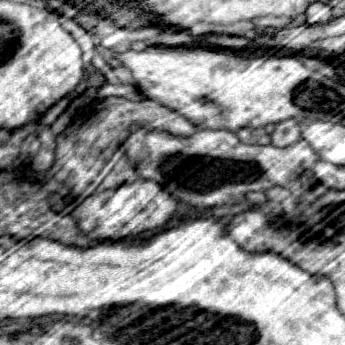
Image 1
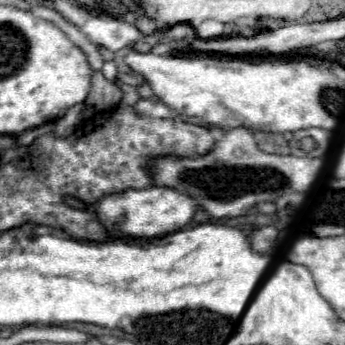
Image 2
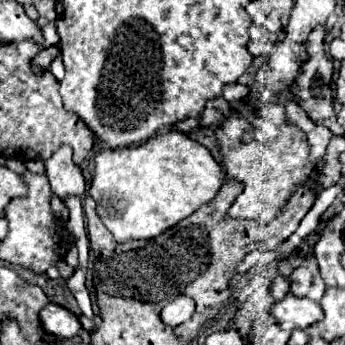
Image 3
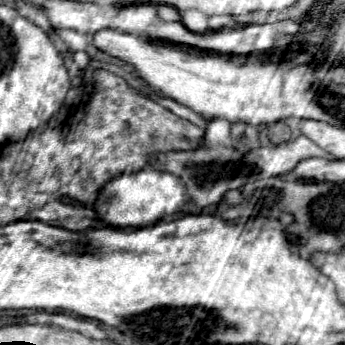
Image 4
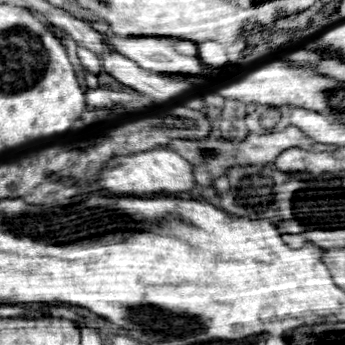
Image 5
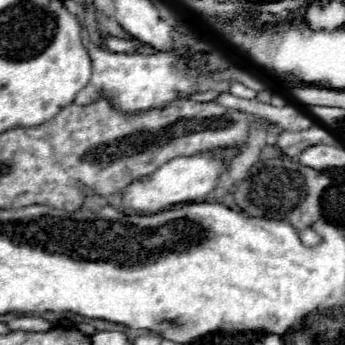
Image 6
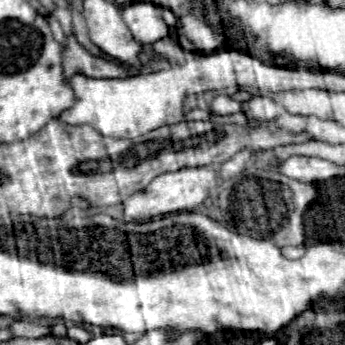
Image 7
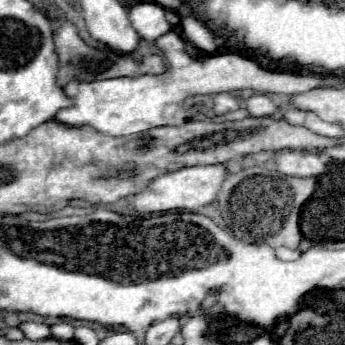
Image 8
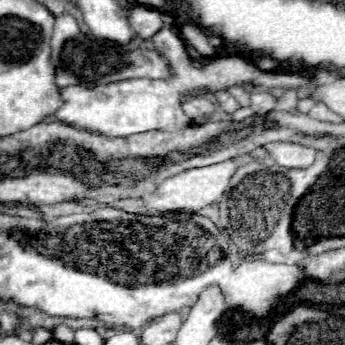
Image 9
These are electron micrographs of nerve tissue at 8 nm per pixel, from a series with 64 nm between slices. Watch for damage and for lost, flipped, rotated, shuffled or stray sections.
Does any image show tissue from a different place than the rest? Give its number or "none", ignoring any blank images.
3

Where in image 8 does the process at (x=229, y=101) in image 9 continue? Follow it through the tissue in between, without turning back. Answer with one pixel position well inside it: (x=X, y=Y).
(x=224, y=103)

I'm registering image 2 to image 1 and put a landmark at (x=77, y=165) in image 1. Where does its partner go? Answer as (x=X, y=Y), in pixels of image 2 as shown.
(x=83, y=170)

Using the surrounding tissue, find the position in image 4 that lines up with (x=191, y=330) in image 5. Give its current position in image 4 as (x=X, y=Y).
(x=194, y=328)

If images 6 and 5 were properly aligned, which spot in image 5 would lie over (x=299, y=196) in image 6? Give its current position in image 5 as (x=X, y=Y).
(x=271, y=200)

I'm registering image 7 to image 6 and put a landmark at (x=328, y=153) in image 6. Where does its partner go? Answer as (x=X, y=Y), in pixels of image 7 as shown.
(x=318, y=167)

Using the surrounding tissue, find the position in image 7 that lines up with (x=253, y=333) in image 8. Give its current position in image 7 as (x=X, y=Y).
(x=258, y=334)

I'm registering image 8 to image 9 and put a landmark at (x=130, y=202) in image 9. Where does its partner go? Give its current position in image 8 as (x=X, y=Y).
(x=131, y=199)

